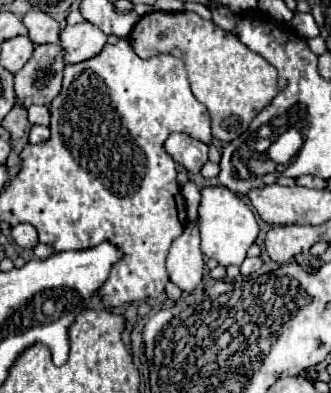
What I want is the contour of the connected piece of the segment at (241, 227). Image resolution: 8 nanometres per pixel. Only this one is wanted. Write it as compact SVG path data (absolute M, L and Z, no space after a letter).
M204 187L200 191L200 207L198 207L198 229L202 239L202 253L210 259L216 259L220 265L242 265L246 259L248 247L258 237L258 223L252 209L230 189L226 187Z

